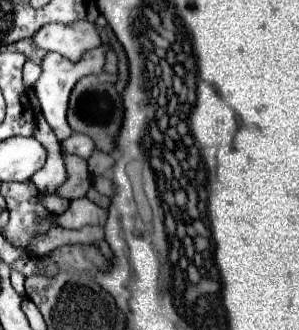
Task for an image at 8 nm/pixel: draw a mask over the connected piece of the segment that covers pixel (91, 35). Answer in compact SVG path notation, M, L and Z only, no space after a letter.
M89 21L71 25L45 25L33 35L33 41L39 49L55 51L71 61L81 59L85 51L91 51L103 43L95 23Z

